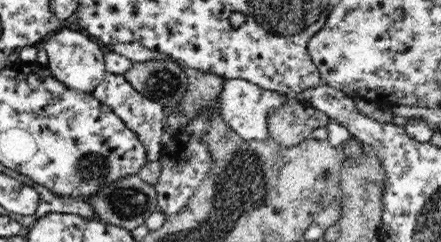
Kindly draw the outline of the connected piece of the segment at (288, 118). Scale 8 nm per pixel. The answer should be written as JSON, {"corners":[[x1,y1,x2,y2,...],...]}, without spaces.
{"corners":[[287,94,291,104,273,110,269,114,269,138,279,144,290,147,298,145,310,138,312,132,319,127,325,127,330,118,308,101,300,104,299,95]]}

